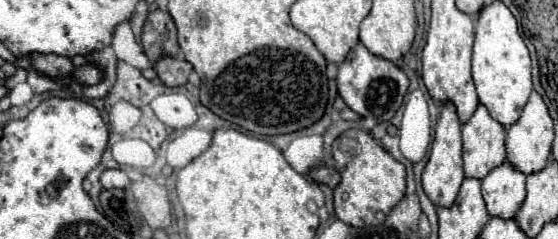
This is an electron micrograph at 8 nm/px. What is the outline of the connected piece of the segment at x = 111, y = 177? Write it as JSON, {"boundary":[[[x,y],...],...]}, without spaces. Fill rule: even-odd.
{"boundary":[[[105,170],[101,174],[103,188],[129,188],[131,180],[125,170]]]}

